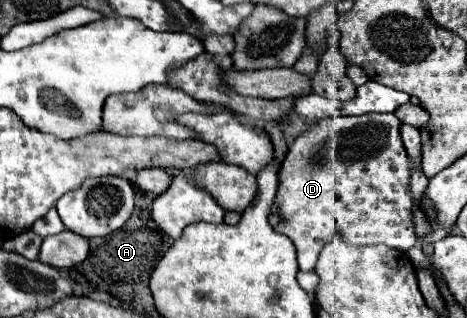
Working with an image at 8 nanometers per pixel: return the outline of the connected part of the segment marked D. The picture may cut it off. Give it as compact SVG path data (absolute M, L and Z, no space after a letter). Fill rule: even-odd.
M363 114L363 116L341 116L341 118L323 118L319 122L309 122L307 130L301 132L295 142L291 144L283 166L279 170L279 188L277 188L277 196L275 196L275 212L281 216L279 226L275 228L279 234L285 234L291 238L291 242L297 248L297 264L303 272L313 272L315 264L317 264L317 256L323 250L325 244L329 244L335 236L335 232L339 236L343 236L343 240L347 240L349 244L355 246L371 246L371 244L387 244L389 248L397 248L397 250L409 250L411 246L415 246L415 224L411 224L411 158L407 158L405 146L401 142L399 136L399 118L395 114Z

